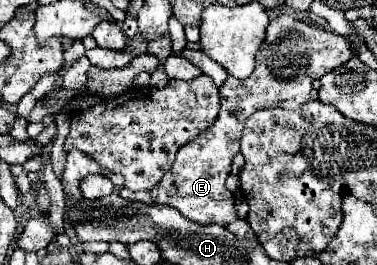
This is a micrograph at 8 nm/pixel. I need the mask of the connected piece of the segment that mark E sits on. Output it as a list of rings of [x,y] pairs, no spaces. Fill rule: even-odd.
[[[278,16],[270,22],[266,42],[256,56],[256,70],[250,78],[228,78],[220,88],[220,114],[210,130],[200,134],[194,142],[178,150],[176,160],[168,174],[148,192],[122,190],[124,198],[140,200],[146,204],[168,204],[182,212],[186,218],[200,224],[220,224],[238,238],[252,238],[254,230],[246,220],[240,220],[234,210],[234,196],[226,188],[232,158],[240,152],[240,138],[246,120],[262,108],[296,110],[310,100],[312,82],[342,66],[354,56],[352,40],[318,26],[308,26],[292,16]]]

